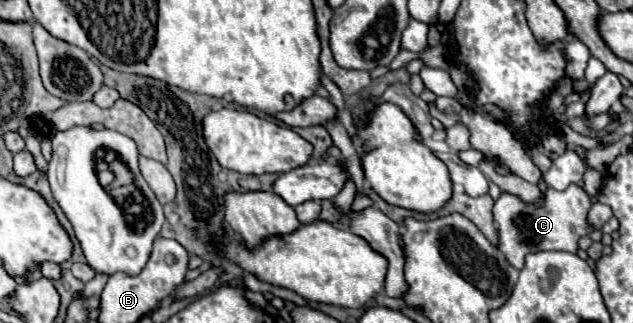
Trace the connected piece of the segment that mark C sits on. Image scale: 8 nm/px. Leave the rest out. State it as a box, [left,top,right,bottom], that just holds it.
[493,184,595,270]

